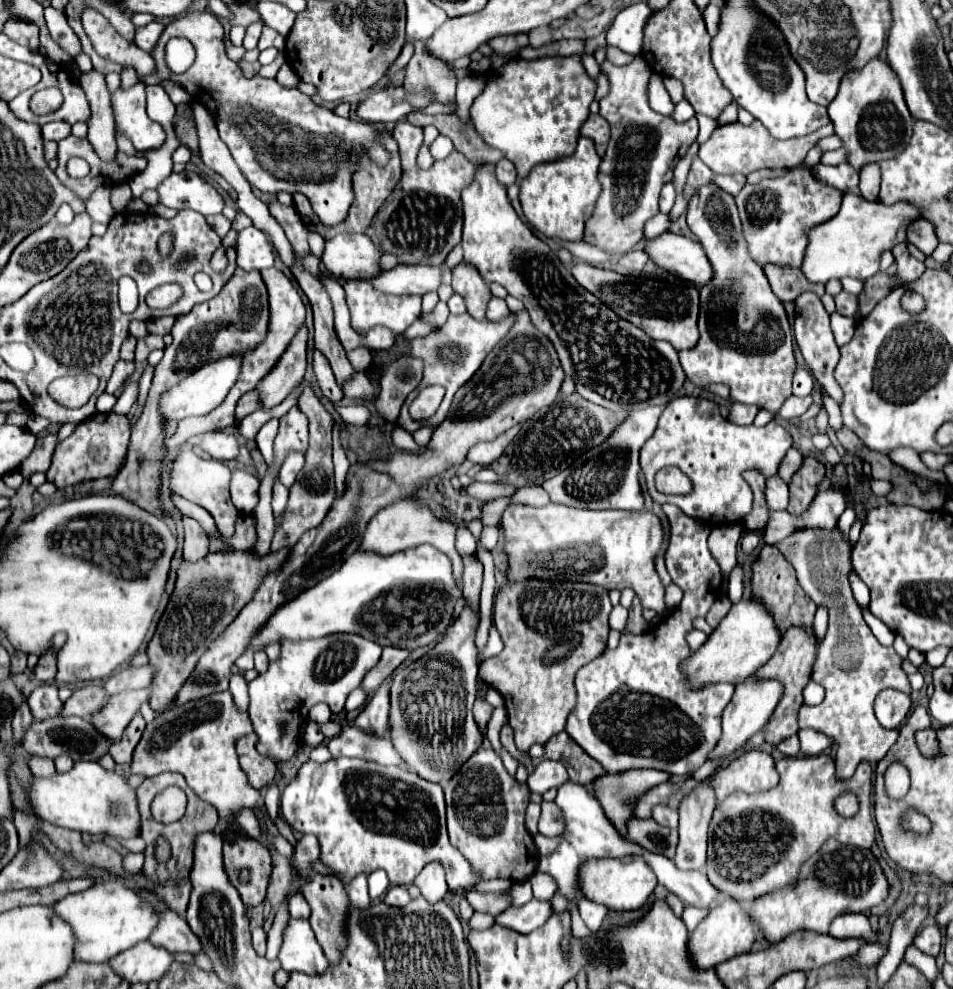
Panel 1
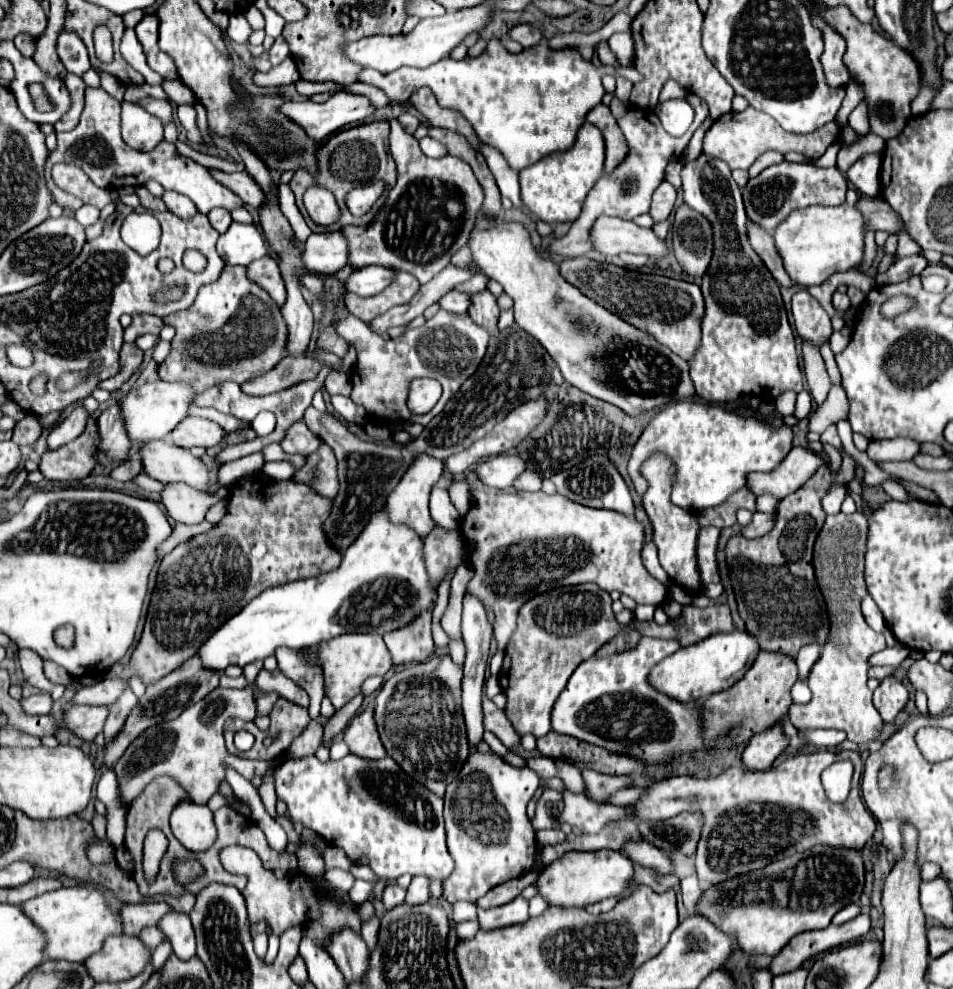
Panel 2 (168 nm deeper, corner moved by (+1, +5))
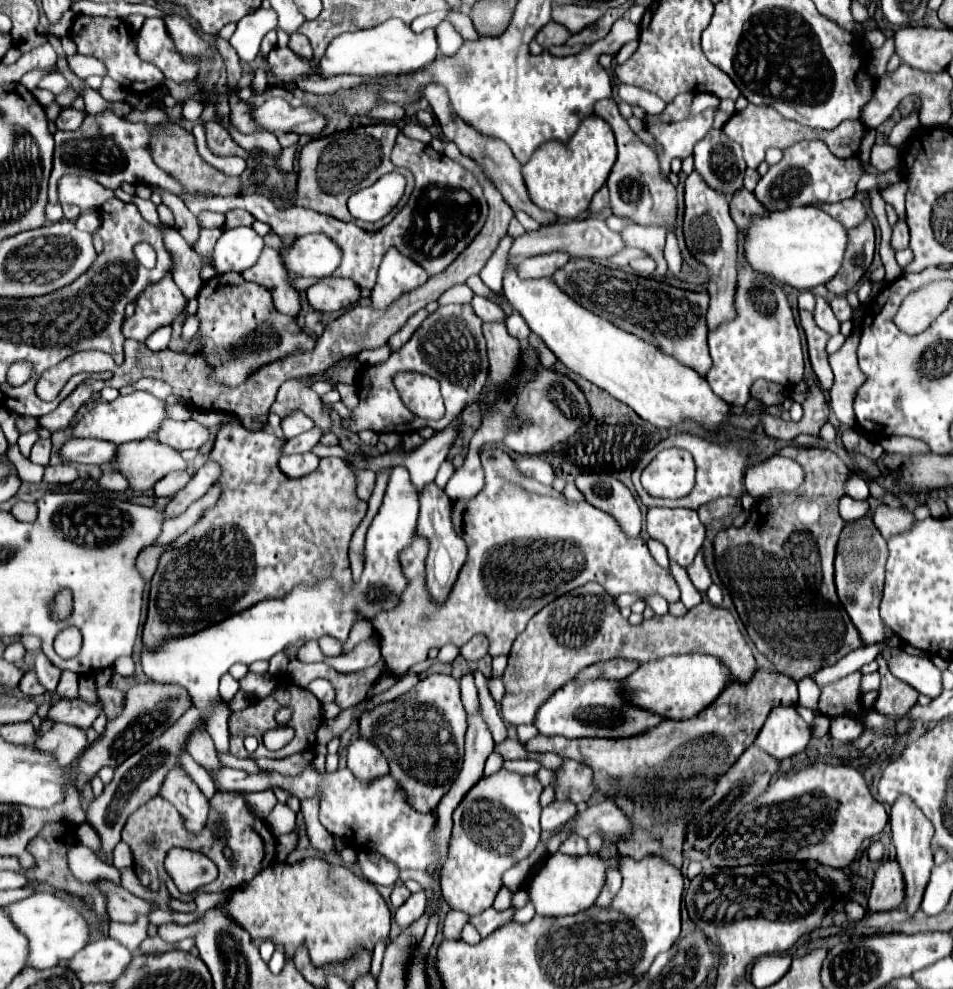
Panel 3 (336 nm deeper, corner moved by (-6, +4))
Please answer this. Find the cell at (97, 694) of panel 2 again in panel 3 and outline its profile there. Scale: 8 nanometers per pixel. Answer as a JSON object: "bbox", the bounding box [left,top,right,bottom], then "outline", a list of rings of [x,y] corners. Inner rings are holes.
{"bbox":[49,698,103,728],"outline":[[[73,698],[73,700],[59,700],[51,706],[49,710],[49,720],[53,722],[65,722],[81,728],[91,728],[95,718],[101,714],[103,704],[101,700],[97,702],[87,702],[83,698]]]}

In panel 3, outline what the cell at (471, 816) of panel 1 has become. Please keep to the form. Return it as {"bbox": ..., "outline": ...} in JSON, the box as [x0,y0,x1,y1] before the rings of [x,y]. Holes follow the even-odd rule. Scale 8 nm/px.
{"bbox":[441,768,543,916],"outline":[[[505,768],[483,776],[453,812],[453,834],[449,840],[449,858],[441,870],[441,890],[453,910],[471,916],[493,906],[503,886],[503,874],[525,860],[539,842],[539,796],[543,792],[537,776],[521,776]]]}

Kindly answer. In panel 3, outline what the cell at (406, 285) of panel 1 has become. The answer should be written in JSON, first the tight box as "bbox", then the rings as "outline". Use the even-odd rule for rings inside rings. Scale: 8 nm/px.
{"bbox":[307,276,361,312],"outline":[[[329,276],[307,288],[307,300],[315,310],[321,312],[343,310],[361,300],[361,286],[355,280]]]}

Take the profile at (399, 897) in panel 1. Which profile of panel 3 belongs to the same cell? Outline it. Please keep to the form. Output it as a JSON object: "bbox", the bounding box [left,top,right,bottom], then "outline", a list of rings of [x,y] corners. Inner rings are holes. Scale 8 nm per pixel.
{"bbox":[391,882,409,908],"outline":[[[399,882],[399,884],[395,884],[395,888],[393,888],[393,892],[391,892],[391,904],[395,906],[395,908],[399,908],[407,898],[409,898],[409,890]]]}

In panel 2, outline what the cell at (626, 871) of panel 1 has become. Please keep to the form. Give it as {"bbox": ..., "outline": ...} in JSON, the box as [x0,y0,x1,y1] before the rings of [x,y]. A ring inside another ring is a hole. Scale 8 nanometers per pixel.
{"bbox":[536,849,632,907],"outline":[[[600,849],[600,851],[568,851],[560,859],[546,865],[538,879],[536,889],[538,895],[548,903],[556,907],[586,907],[590,903],[598,903],[608,897],[622,897],[628,889],[628,881],[632,879],[632,861],[612,849]]]}

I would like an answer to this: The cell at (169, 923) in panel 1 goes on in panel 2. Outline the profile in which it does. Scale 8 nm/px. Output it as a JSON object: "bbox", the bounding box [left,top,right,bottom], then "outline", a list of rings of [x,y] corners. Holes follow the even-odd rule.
{"bbox":[120,901,170,935],"outline":[[[148,901],[148,903],[126,903],[120,907],[122,929],[126,935],[136,935],[146,925],[156,925],[170,907],[164,901]]]}

